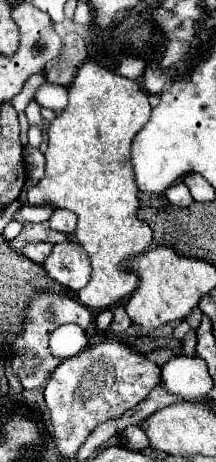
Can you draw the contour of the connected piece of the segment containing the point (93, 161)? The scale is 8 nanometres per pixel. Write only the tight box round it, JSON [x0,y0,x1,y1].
[26,63,152,309]

